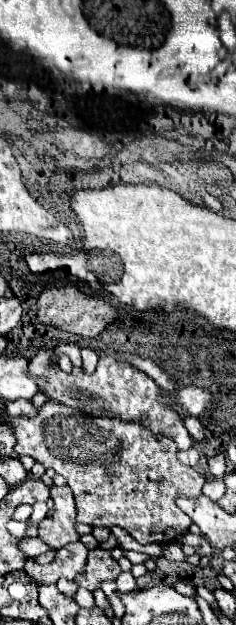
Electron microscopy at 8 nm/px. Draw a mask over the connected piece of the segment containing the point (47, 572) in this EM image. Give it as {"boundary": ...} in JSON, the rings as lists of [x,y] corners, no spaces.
{"boundary":[[[74,542],[74,544],[60,548],[58,558],[54,558],[50,564],[40,566],[34,560],[30,560],[24,566],[24,570],[38,584],[56,584],[60,578],[74,580],[78,574],[84,572],[86,556],[88,556],[88,548],[82,542]]]}

